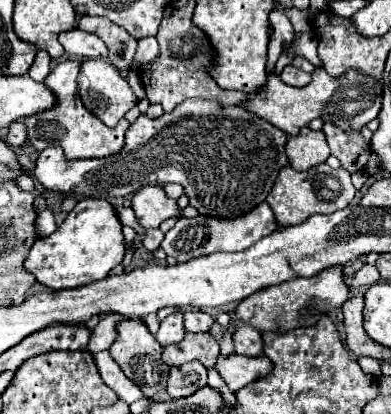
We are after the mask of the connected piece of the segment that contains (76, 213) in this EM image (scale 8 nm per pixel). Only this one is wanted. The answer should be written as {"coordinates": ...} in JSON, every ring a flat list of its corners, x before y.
{"coordinates":[[81,199,57,227,57,231,45,239,37,239,23,261,23,267,51,289,75,289,93,281,105,279,107,273,117,267,125,257,123,225,115,207,105,199]]}

